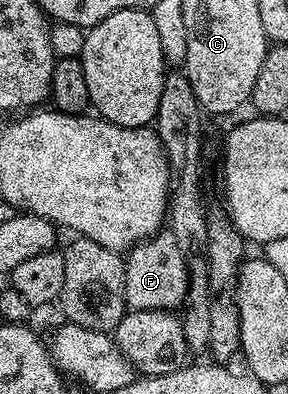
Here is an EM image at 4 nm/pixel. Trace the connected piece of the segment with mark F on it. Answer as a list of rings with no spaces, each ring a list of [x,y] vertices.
[[[170,228],[131,246],[126,260],[126,305],[131,310],[177,311],[188,292],[189,270],[180,244]]]

